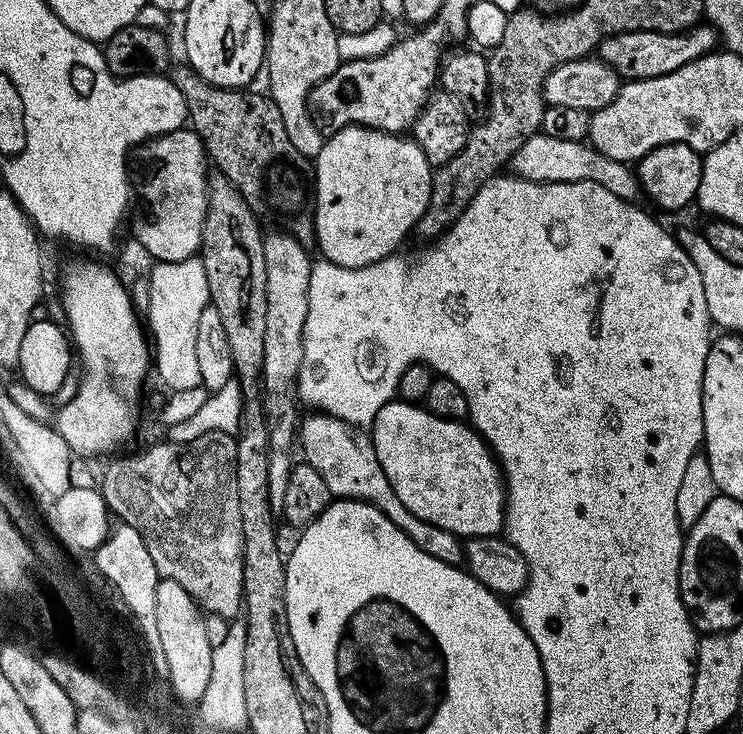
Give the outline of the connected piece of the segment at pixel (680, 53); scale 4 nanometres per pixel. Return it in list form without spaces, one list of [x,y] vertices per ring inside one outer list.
[[[701,22],[693,28],[687,28],[685,32],[651,32],[650,30],[634,30],[608,36],[600,43],[598,49],[599,59],[611,68],[625,81],[645,80],[646,78],[658,78],[662,74],[674,74],[682,66],[694,62],[698,58],[707,56],[709,52],[715,52],[718,48],[718,33],[711,24]]]

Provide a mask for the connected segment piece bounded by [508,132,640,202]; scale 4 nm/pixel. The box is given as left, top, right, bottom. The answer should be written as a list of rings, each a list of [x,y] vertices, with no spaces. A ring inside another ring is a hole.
[[[543,132],[536,133],[526,140],[514,153],[508,163],[509,171],[526,181],[539,184],[554,182],[594,182],[603,186],[623,200],[632,202],[639,197],[639,181],[635,171],[625,162],[606,158],[604,154],[585,141],[560,141]]]

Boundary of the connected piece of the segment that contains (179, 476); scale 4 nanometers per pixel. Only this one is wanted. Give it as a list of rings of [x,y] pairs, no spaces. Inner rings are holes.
[[[225,430],[203,434],[194,441],[185,444],[165,442],[148,448],[145,452],[136,452],[133,456],[117,455],[104,468],[100,476],[98,489],[104,497],[108,510],[117,521],[134,526],[138,534],[142,534],[142,542],[146,542],[146,550],[150,550],[150,558],[154,558],[156,573],[166,580],[178,582],[190,598],[194,598],[201,609],[209,616],[221,616],[230,622],[241,615],[244,606],[244,587],[242,586],[242,570],[244,569],[244,535],[242,534],[242,513],[238,511],[238,466],[236,465],[236,436]]]

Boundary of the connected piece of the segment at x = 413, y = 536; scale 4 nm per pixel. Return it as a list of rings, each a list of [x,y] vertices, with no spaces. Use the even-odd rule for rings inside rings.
[[[308,414],[298,424],[298,448],[304,451],[303,459],[318,474],[322,474],[322,482],[326,482],[326,490],[334,498],[342,500],[365,500],[370,506],[382,510],[418,550],[426,550],[430,558],[438,558],[438,562],[446,562],[457,566],[464,564],[464,545],[461,537],[450,530],[442,530],[438,526],[430,526],[430,522],[422,522],[415,514],[410,514],[402,502],[398,502],[398,494],[390,486],[386,474],[382,474],[382,465],[378,462],[378,454],[374,454],[372,437],[367,431],[355,428],[337,416]]]

